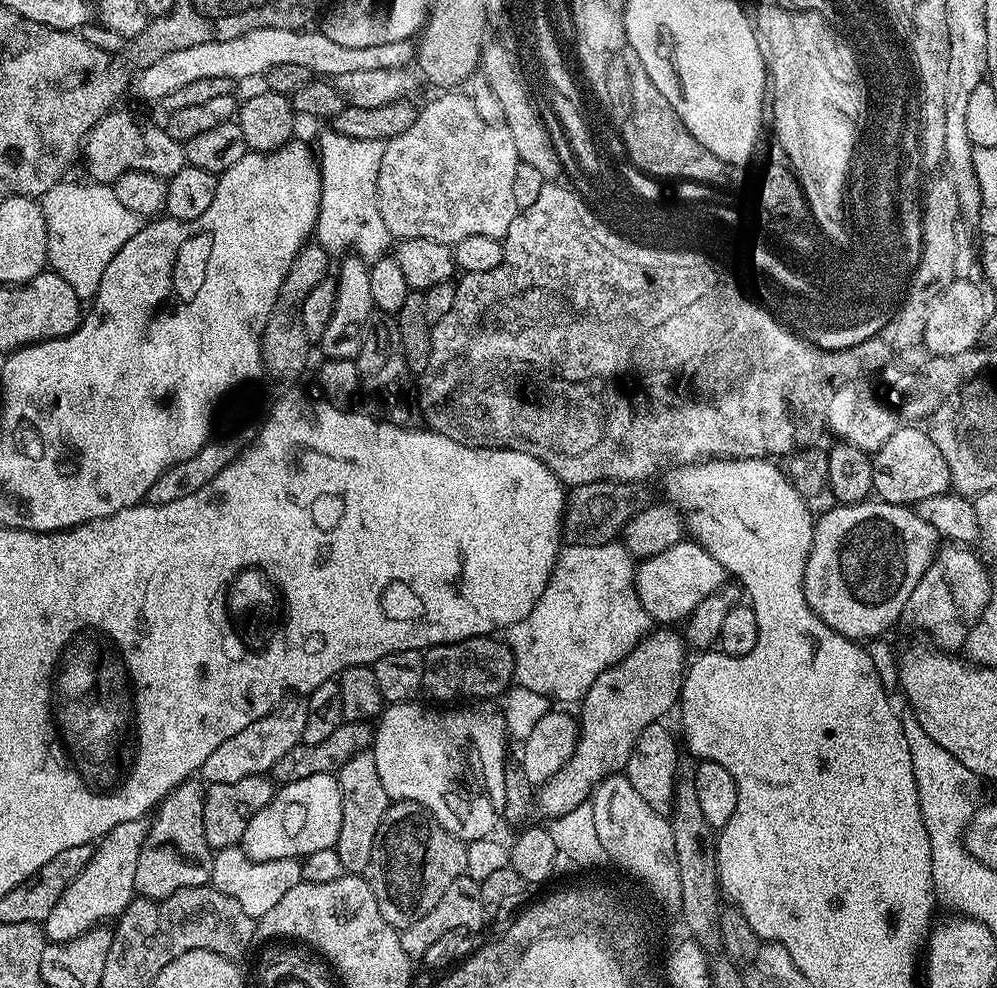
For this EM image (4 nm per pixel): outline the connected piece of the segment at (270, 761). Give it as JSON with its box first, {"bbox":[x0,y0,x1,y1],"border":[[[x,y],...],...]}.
{"bbox":[199,698,306,784],"border":[[[285,698],[275,708],[258,722],[250,722],[246,730],[238,730],[234,738],[226,738],[210,758],[200,767],[199,775],[208,784],[221,784],[222,782],[239,782],[242,778],[251,776],[262,776],[271,773],[278,758],[282,754],[294,750],[296,744],[302,741],[302,729],[306,727],[306,703],[300,698]]]}

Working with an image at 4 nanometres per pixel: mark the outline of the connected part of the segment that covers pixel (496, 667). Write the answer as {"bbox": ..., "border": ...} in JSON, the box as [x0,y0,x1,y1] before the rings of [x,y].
{"bbox":[422,635,514,702],"border":[[[495,635],[471,636],[453,644],[436,644],[424,652],[422,670],[423,691],[429,692],[436,702],[460,702],[463,696],[484,702],[487,696],[503,697],[514,680],[512,650],[503,639]]]}

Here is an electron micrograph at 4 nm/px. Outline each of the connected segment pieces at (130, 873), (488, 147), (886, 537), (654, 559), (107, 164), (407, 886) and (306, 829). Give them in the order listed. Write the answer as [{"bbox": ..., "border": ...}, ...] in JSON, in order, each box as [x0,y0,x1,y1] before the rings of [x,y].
[{"bbox":[43,819,149,944],"border":[[[147,819],[122,822],[122,826],[114,826],[114,830],[100,837],[82,874],[66,886],[62,898],[58,898],[54,910],[50,910],[50,918],[43,922],[44,935],[49,941],[64,944],[86,934],[91,928],[115,921],[123,914],[128,903],[137,895],[134,873],[138,871],[138,854],[142,854],[149,827]]]},{"bbox":[378,90,521,246],"border":[[[448,90],[437,100],[429,102],[425,108],[421,107],[416,114],[416,121],[410,126],[410,130],[402,130],[392,140],[384,145],[382,164],[378,166],[378,206],[382,214],[382,222],[386,222],[386,230],[393,238],[400,240],[413,240],[414,238],[426,238],[439,244],[455,246],[462,238],[470,238],[470,234],[486,234],[503,238],[510,230],[510,222],[514,222],[518,209],[513,199],[513,181],[515,168],[521,164],[518,158],[518,150],[514,150],[514,138],[510,138],[507,128],[500,124],[487,124],[482,118],[478,118],[478,110],[474,110],[472,97],[460,90]]]},{"bbox":[804,498,938,642],"border":[[[869,498],[860,504],[837,504],[835,508],[828,512],[819,513],[818,519],[815,521],[812,530],[812,549],[808,555],[806,562],[806,570],[804,571],[804,594],[808,605],[814,610],[814,614],[818,614],[822,618],[822,622],[827,628],[833,628],[838,634],[842,634],[847,640],[857,642],[868,642],[873,638],[880,638],[885,635],[884,631],[895,622],[901,619],[906,602],[910,598],[910,594],[914,594],[914,586],[918,586],[918,582],[922,578],[922,574],[926,574],[926,570],[932,564],[936,551],[938,549],[938,537],[934,526],[930,526],[930,522],[922,522],[922,518],[911,507],[903,504],[887,504],[886,501],[879,498]]]},{"bbox":[636,538,726,626],"border":[[[688,538],[670,546],[670,550],[662,550],[662,554],[643,557],[636,564],[636,593],[646,614],[660,626],[675,625],[675,620],[687,621],[698,602],[710,598],[725,582],[726,573],[715,551],[707,552],[702,545],[691,544]]]},{"bbox":[82,111,187,184],"border":[[[113,111],[103,116],[98,123],[88,131],[88,137],[82,145],[82,164],[88,167],[88,172],[97,184],[111,184],[122,174],[130,170],[142,170],[146,174],[170,178],[178,174],[187,164],[184,144],[168,133],[167,127],[151,124],[132,112]]]},{"bbox":[366,800,467,930],"border":[[[398,800],[389,803],[386,814],[378,826],[378,834],[374,834],[374,850],[370,850],[370,866],[366,879],[370,890],[374,890],[374,898],[378,898],[378,910],[382,910],[382,918],[390,922],[398,930],[409,928],[422,914],[427,914],[446,894],[446,886],[454,882],[459,876],[467,873],[466,844],[457,836],[451,836],[442,825],[435,820],[427,808],[409,800]]]},{"bbox":[239,774,342,860],"border":[[[310,774],[302,782],[283,785],[266,807],[248,818],[239,847],[252,860],[303,858],[318,850],[335,848],[341,830],[342,794],[335,775]]]}]

